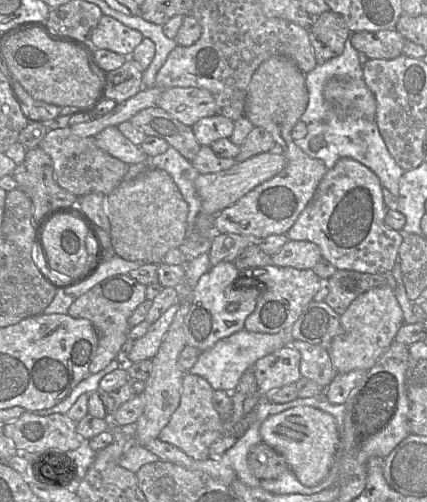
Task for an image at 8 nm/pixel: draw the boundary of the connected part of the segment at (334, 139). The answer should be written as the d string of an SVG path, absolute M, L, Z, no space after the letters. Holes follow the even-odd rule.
M348 38L344 50L340 55L324 63L317 64L314 69L305 74L305 83L308 90L308 105L301 116L301 120L307 126L307 134L304 138L294 142L308 156L324 162L328 170L332 169L336 162L342 158L351 158L362 163L378 176L382 188L389 190L391 194L398 197L399 181L404 170L389 153L376 122L365 118L343 119L323 96L324 85L333 76L346 75L354 79L362 78L363 58L363 55L352 46ZM318 136L323 137L323 146L317 151L313 151L310 148L310 143L312 139Z

